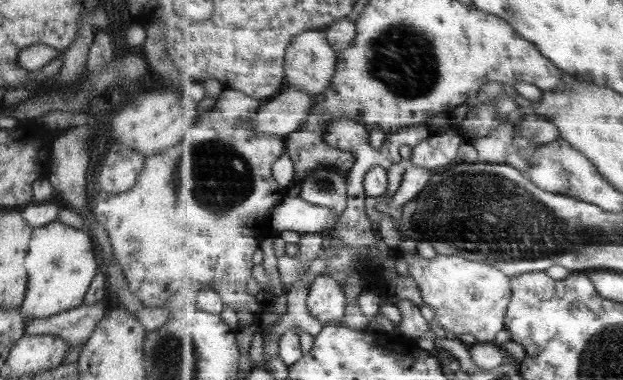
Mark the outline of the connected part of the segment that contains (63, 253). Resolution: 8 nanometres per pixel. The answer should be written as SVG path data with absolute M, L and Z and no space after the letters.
M57 219L32 228L23 264L27 286L19 309L26 318L36 320L80 306L90 280L100 269L86 229L74 229Z

